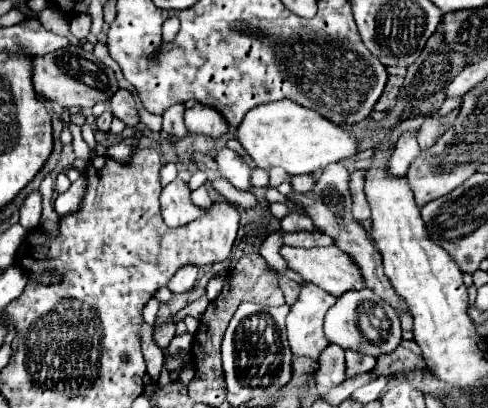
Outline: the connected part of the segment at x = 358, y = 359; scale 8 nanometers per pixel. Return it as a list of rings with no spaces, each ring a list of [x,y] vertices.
[[[345,350],[345,358],[347,358],[347,372],[345,372],[347,378],[371,372],[375,366],[375,358],[371,358],[367,354],[359,354],[355,350]]]

